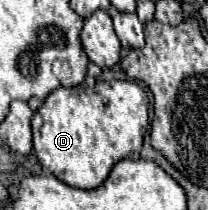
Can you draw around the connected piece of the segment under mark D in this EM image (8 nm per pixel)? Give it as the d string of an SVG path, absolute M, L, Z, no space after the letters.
M100 80L96 82L94 88L86 86L58 88L44 100L42 108L32 116L34 154L42 164L42 168L54 174L64 184L84 190L98 188L108 178L116 162L128 158L132 152L140 152L148 126L148 104L150 98L146 90L130 80L110 80L110 82Z

